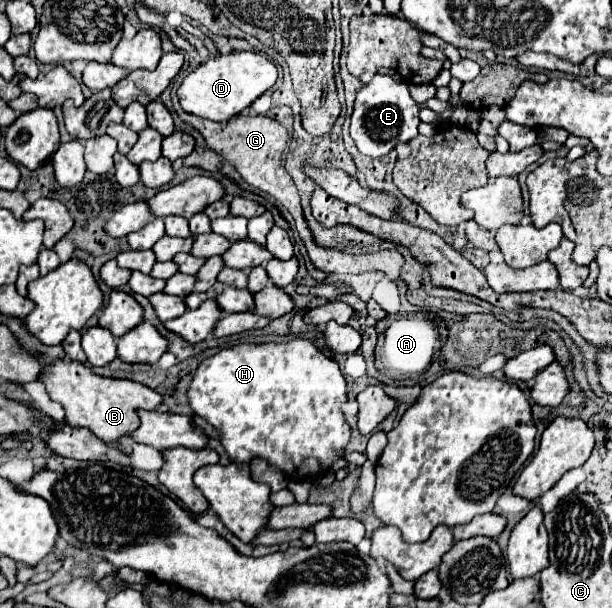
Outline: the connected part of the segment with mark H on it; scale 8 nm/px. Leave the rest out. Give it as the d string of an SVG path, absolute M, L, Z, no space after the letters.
M294 339L290 343L242 343L224 349L198 367L188 399L196 415L204 417L222 433L222 445L234 463L250 463L254 457L264 457L270 465L278 465L290 479L316 479L324 467L342 457L350 441L350 427L344 421L342 405L346 403L346 381L338 363L326 357L308 339Z

